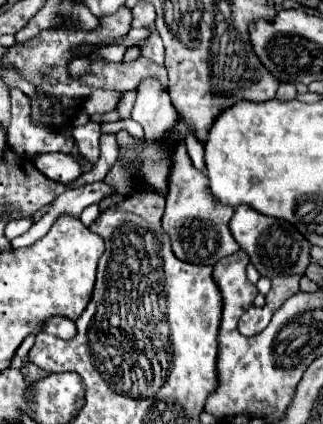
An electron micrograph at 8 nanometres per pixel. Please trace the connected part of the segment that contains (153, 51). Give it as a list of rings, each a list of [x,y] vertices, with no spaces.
[[[151,34],[151,36],[147,38],[145,48],[141,48],[141,54],[143,54],[147,60],[155,62],[155,64],[163,64],[163,44],[161,44],[161,36],[159,36],[159,34]]]

